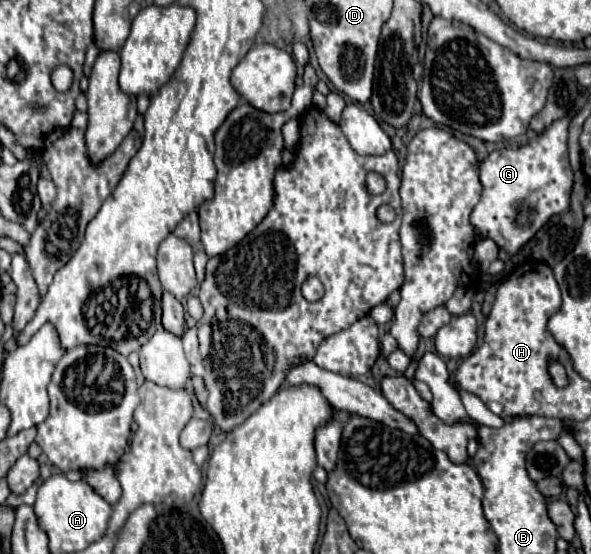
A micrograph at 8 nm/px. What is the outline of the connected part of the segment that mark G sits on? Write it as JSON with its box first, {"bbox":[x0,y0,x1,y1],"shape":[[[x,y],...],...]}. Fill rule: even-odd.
{"bbox":[470,117,572,253],"shape":[[[570,117],[558,119],[558,123],[552,123],[546,131],[530,139],[520,149],[492,151],[482,161],[480,175],[484,191],[470,217],[480,239],[490,237],[498,243],[498,247],[506,249],[508,253],[516,253],[552,215],[570,207],[572,169],[566,147],[568,123]]]}

